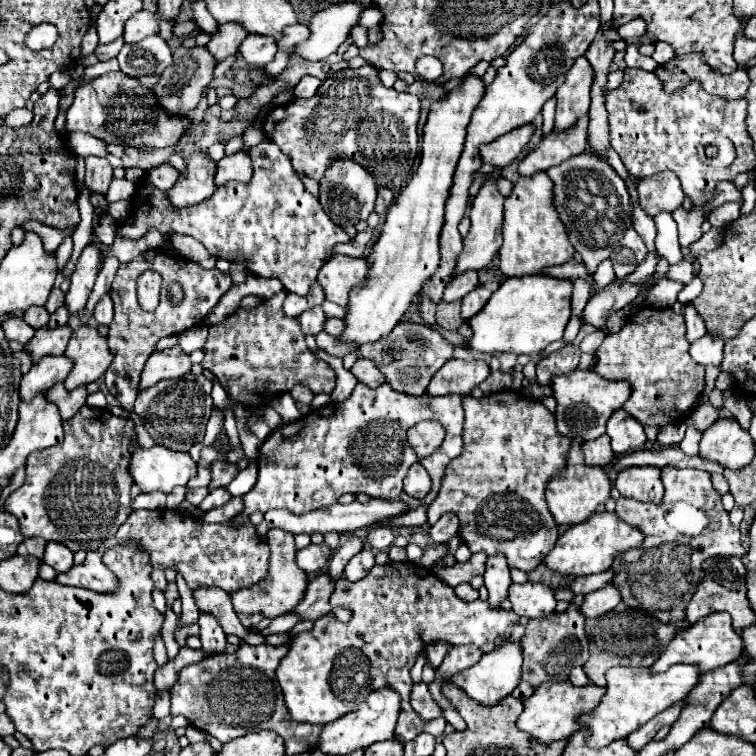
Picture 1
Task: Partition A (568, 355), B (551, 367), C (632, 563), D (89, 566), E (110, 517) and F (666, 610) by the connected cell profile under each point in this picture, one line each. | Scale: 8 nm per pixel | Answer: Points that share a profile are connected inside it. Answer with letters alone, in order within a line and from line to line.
A B
C F
D
E

